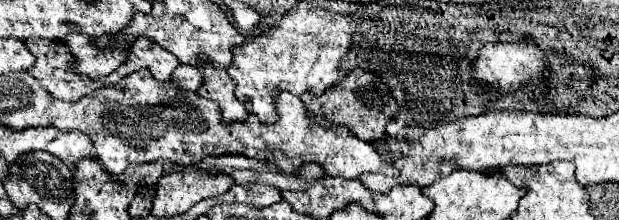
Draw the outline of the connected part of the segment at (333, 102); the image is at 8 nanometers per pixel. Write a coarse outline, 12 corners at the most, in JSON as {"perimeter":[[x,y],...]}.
{"perimeter":[[357,67],[301,101],[325,123],[379,141],[399,103]]}

